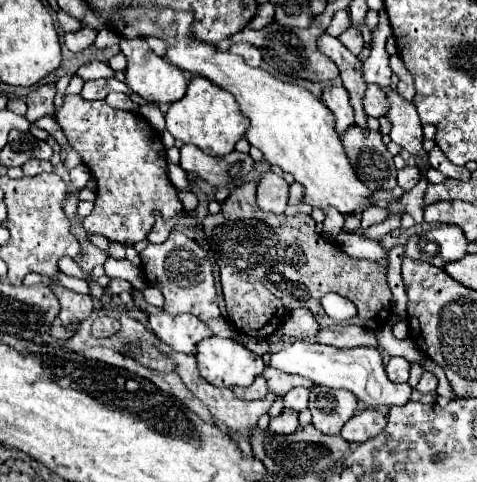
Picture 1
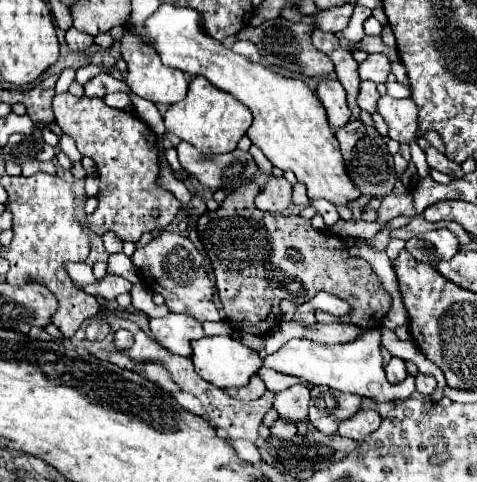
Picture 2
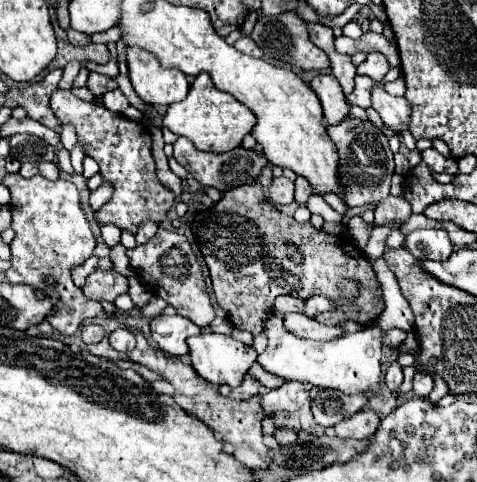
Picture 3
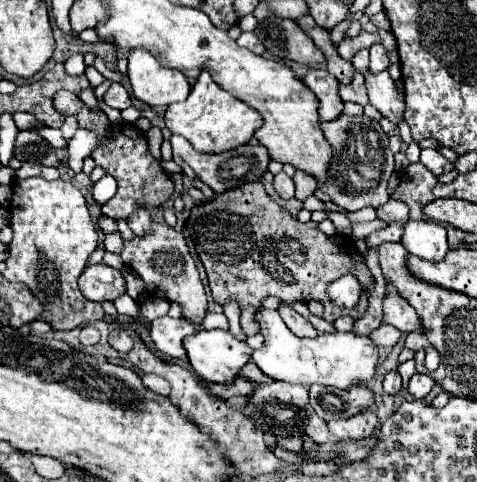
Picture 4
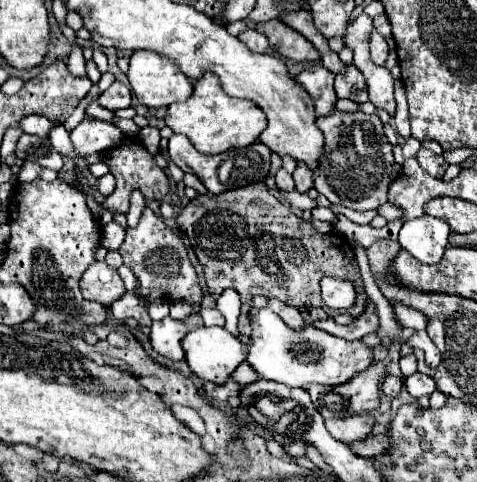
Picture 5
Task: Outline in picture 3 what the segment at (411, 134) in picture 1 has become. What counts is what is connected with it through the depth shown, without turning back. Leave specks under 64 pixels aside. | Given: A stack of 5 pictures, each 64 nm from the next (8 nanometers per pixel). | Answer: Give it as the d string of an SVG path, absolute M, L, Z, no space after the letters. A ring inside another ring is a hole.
M376 82L374 92L372 92L372 108L380 114L384 124L394 130L396 136L400 136L404 130L408 130L412 106L406 98L394 98L390 96L384 86Z

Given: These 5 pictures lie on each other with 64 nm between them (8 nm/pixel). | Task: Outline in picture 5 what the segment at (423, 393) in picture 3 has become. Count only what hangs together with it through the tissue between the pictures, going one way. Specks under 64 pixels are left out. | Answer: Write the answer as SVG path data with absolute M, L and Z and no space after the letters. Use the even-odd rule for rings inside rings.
M420 372L408 376L408 378L404 380L404 384L406 384L406 388L408 388L408 392L410 392L412 398L430 396L430 394L436 390L434 380L432 380L430 376L426 376L426 374L420 374Z

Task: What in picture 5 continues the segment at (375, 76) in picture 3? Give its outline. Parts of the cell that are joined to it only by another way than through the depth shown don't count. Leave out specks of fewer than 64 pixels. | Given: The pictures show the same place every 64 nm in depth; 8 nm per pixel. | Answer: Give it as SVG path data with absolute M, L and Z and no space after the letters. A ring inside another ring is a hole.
M376 30L372 32L372 38L370 38L370 56L372 56L372 62L376 66L384 66L386 64L386 58L388 58L386 40Z

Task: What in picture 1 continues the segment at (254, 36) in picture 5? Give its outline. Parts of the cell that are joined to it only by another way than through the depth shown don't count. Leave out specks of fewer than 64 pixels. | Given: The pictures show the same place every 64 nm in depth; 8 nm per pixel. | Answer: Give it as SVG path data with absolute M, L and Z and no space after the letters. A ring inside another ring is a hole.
M240 42L240 44L232 44L232 46L230 46L230 52L242 56L242 58L246 60L248 66L260 66L260 62L262 62L262 54L260 54L260 50L258 50L256 46L252 46L252 44L244 44L244 42Z

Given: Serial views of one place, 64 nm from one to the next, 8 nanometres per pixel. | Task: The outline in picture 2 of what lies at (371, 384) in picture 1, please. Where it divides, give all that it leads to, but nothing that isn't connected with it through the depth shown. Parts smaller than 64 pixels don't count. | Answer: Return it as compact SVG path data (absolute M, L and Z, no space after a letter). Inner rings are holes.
M364 330L364 334L348 344L328 346L312 340L290 340L286 342L276 354L264 358L264 366L270 366L282 374L298 376L308 384L324 384L332 390L352 392L362 398L370 398L374 402L400 402L412 396L415 392L415 378L408 374L400 384L390 384L384 374L382 356L380 356L380 332L378 330Z

